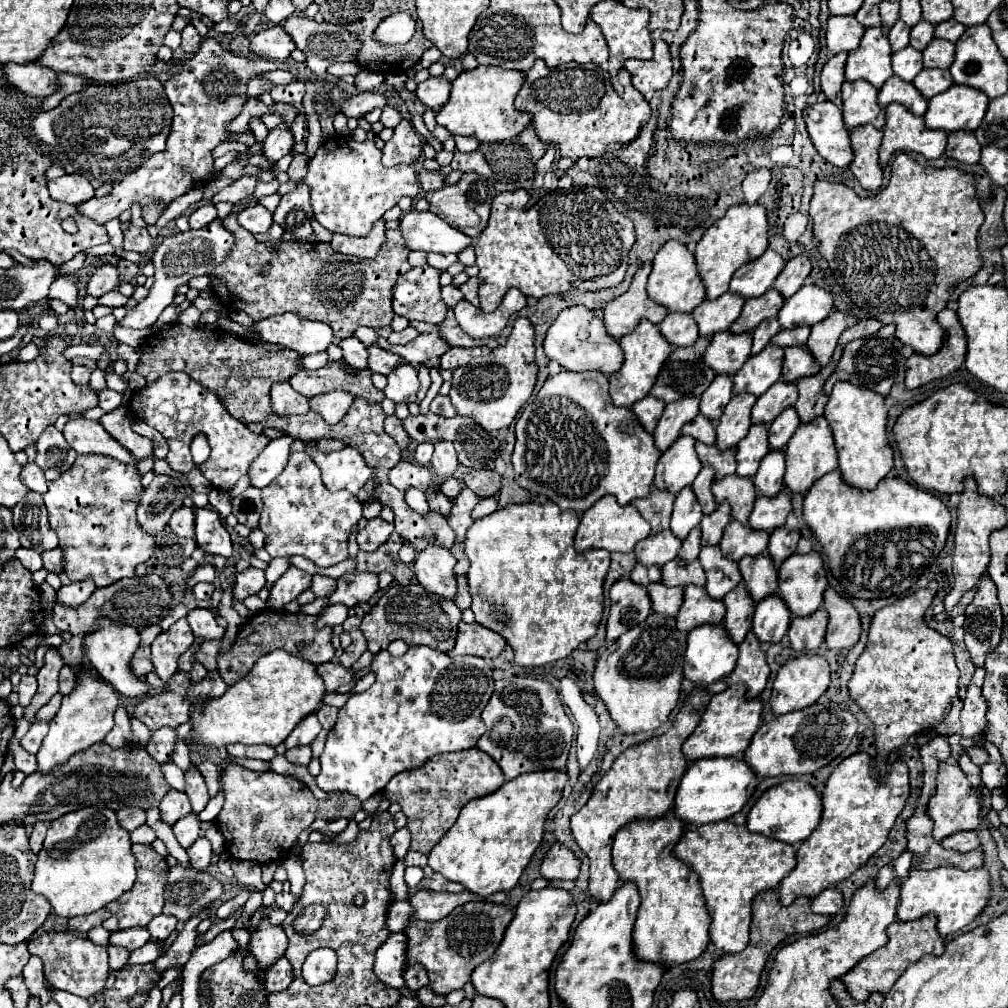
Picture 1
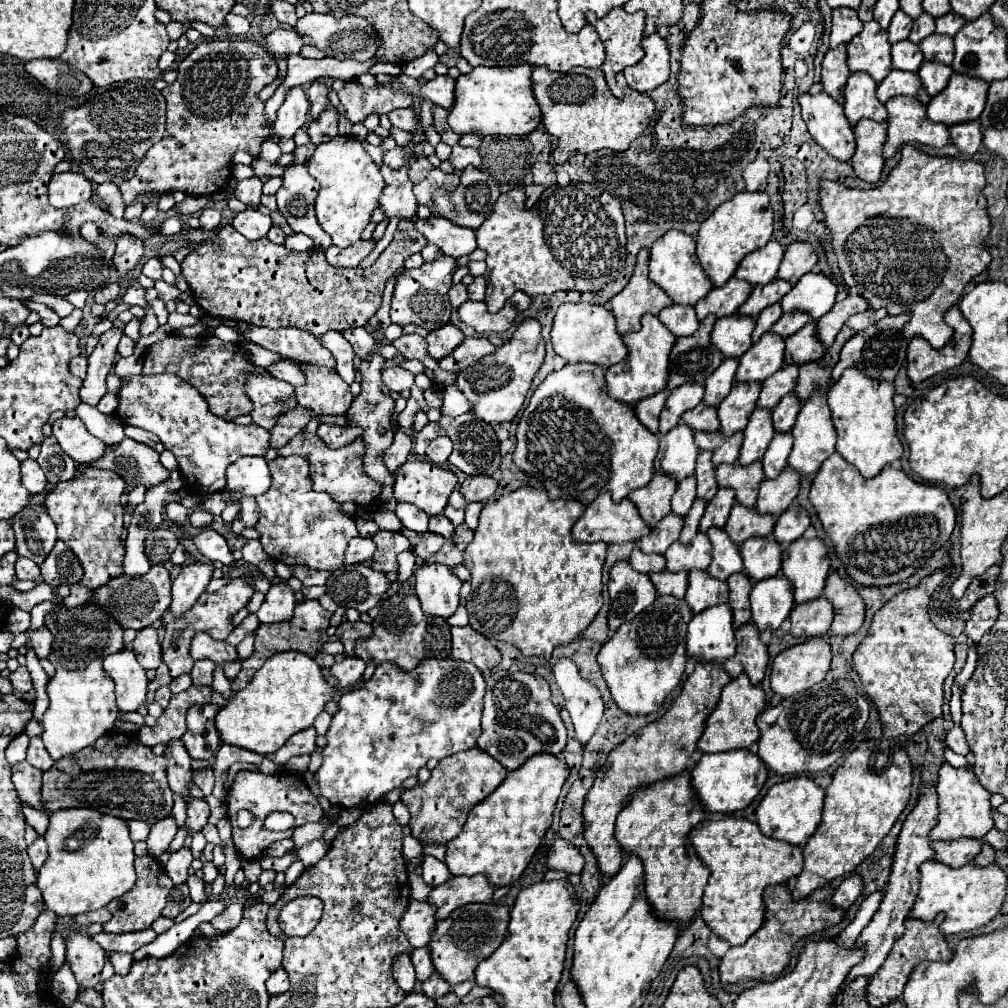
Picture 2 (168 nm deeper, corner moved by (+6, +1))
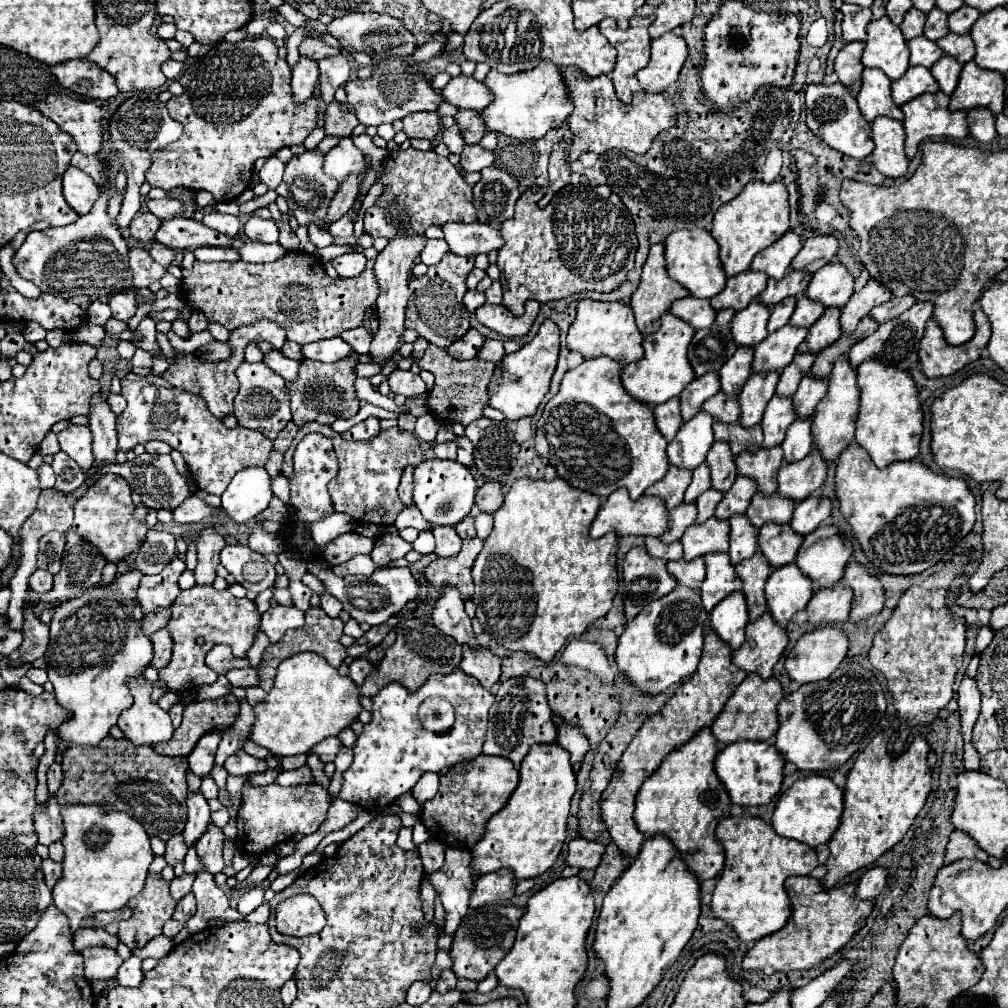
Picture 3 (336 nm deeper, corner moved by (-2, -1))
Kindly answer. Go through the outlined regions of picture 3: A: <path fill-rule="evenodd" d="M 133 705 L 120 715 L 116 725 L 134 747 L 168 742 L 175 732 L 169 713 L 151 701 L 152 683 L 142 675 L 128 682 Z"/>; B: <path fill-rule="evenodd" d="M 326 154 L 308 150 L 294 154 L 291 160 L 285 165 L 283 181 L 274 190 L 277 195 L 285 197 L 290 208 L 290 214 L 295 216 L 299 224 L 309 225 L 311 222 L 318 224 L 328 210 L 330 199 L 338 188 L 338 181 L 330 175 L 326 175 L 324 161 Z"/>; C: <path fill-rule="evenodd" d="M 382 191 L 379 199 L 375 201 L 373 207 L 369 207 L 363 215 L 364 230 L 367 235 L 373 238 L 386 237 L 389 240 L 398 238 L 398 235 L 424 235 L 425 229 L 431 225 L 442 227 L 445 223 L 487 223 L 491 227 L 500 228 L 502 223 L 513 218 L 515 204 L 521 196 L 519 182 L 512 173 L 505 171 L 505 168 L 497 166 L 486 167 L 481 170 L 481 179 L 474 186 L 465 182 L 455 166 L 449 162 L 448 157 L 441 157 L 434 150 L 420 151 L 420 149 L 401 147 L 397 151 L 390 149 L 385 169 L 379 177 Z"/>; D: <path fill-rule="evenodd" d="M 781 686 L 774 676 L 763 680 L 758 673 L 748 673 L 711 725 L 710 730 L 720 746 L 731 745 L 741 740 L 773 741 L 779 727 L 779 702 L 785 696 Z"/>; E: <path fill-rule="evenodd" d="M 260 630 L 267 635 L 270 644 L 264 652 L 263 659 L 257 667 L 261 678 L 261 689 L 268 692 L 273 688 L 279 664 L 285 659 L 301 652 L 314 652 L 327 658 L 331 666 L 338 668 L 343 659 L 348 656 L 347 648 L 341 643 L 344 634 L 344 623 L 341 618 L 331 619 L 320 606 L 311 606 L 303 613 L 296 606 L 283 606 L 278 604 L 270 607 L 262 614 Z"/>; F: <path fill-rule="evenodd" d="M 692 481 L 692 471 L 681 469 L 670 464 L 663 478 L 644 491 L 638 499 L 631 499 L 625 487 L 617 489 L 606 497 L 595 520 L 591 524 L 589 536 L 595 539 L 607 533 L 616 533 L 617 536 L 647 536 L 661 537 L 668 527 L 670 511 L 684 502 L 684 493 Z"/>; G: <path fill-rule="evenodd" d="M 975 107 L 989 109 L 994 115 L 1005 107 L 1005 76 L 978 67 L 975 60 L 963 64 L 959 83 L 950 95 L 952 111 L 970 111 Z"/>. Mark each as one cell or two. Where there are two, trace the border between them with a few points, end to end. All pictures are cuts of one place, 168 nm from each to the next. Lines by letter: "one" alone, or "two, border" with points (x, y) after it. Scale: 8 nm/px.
A: one
B: one
C: two, border (473, 186), (472, 204), (476, 208), (478, 221)
D: one
E: two, border (304, 613), (303, 623), (300, 627), (289, 629), (276, 642), (270, 644)
F: two, border (644, 494), (659, 496), (664, 501), (669, 512)
G: one

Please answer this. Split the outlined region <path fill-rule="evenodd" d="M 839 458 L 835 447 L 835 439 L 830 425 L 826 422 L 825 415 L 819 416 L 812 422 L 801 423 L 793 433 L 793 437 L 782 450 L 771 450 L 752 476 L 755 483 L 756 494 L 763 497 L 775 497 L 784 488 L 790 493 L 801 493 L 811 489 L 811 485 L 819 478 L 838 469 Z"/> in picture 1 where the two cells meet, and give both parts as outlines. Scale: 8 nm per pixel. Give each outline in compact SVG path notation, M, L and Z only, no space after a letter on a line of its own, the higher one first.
M825 415L819 416L812 422L801 423L793 433L793 437L784 447L786 457L786 473L784 474L784 487L790 493L801 493L811 489L811 485L819 478L838 469L839 458L835 447L835 439L830 425L826 422Z
M784 449L771 450L757 469L757 473L752 476L755 483L756 494L763 497L775 497L778 492L784 489L784 474L786 473L786 457Z

